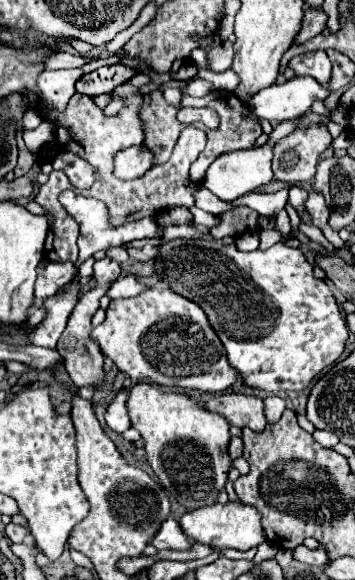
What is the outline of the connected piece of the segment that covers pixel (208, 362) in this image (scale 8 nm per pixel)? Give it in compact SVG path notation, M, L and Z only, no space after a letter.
M148 288L146 292L134 298L112 300L112 304L106 310L106 320L94 328L92 336L94 340L98 340L102 352L118 366L118 370L126 372L132 380L150 378L152 382L166 388L180 386L194 388L198 392L224 392L238 380L238 372L228 364L226 350L216 332L212 330L204 310L196 302L176 294L170 288Z

